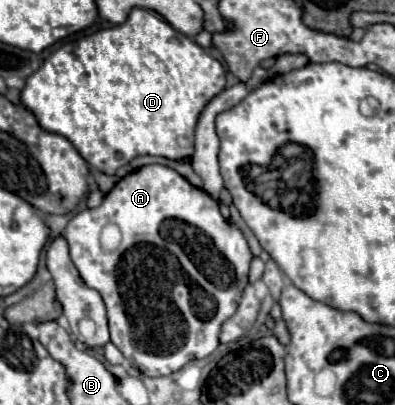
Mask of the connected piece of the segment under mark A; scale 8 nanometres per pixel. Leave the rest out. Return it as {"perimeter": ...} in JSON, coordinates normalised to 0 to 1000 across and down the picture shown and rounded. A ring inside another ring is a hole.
{"perimeter":[[[372,407],[352,422],[337,422],[327,427],[322,437],[311,437],[276,477],[271,486],[261,491],[261,501],[241,516],[215,516],[205,526],[195,526],[170,565],[165,565],[165,590],[175,600],[175,625],[180,625],[180,644],[185,654],[200,664],[210,694],[246,714],[266,743],[266,758],[271,758],[271,788],[276,788],[276,817],[281,817],[281,842],[296,852],[296,862],[316,877],[316,886],[342,906],[352,911],[357,921],[377,926],[377,931],[408,931],[408,926],[433,926],[443,916],[453,916],[468,896],[489,891],[489,886],[519,886],[524,877],[534,877],[549,852],[554,852],[554,817],[559,817],[559,798],[570,798],[570,788],[580,788],[595,768],[600,768],[600,753],[610,743],[610,723],[620,714],[620,704],[630,699],[630,649],[641,640],[641,625],[625,605],[625,590],[615,580],[615,570],[590,551],[590,546],[575,546],[559,521],[554,521],[554,506],[544,491],[534,491],[519,472],[489,462],[468,437],[458,437],[448,422],[428,417],[428,412],[413,412],[413,407]],[[273,553],[294,558],[306,575],[304,605],[291,620],[271,620],[258,598],[258,570]]]}

